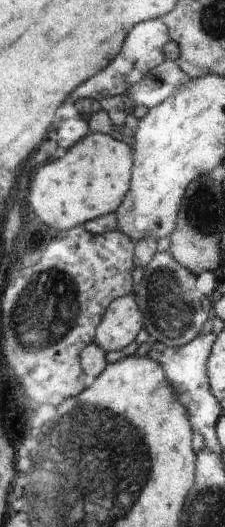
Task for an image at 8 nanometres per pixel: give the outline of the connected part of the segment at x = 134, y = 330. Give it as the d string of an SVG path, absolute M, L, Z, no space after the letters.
M125 296L115 302L111 302L103 324L99 326L97 344L105 350L123 350L127 348L141 330L147 326L147 316L143 314L143 308L139 306L135 296Z

